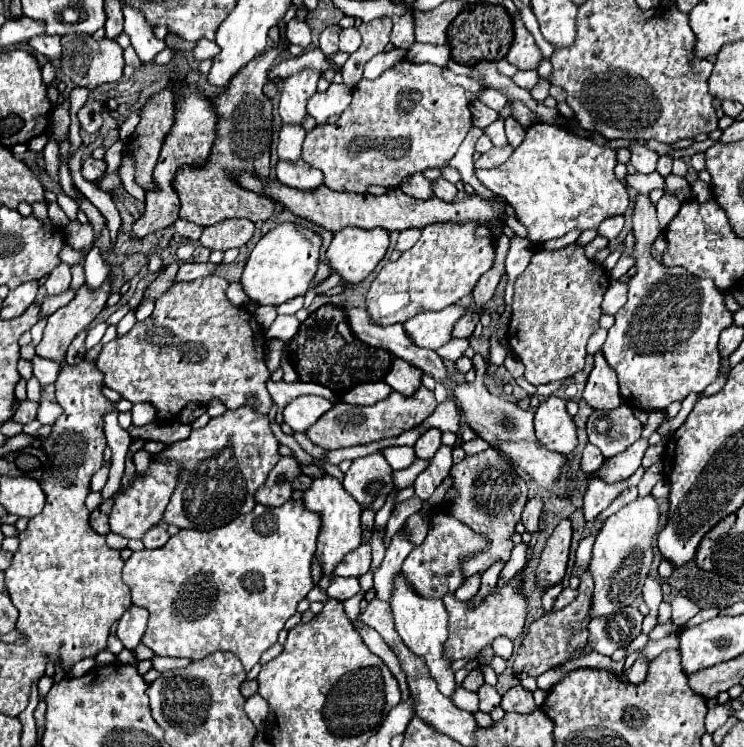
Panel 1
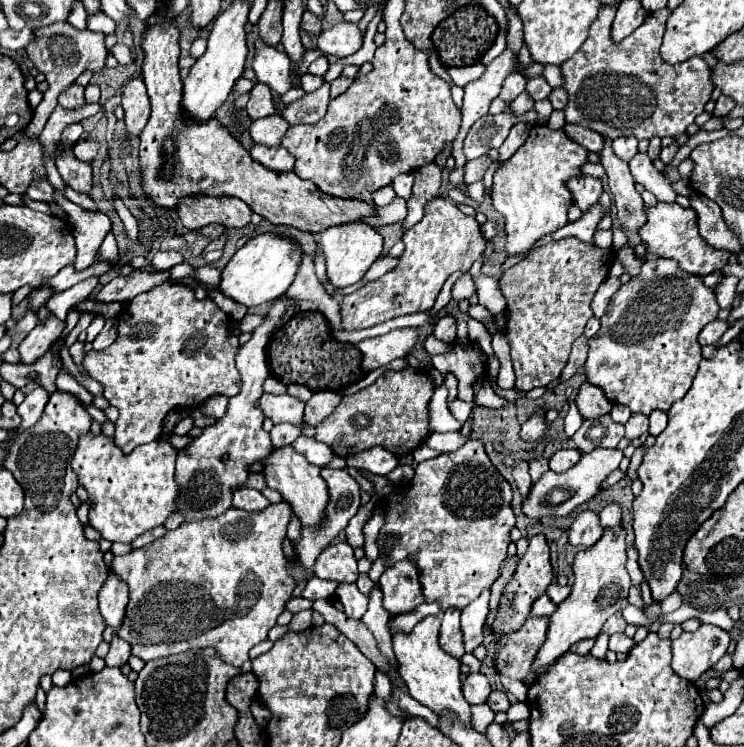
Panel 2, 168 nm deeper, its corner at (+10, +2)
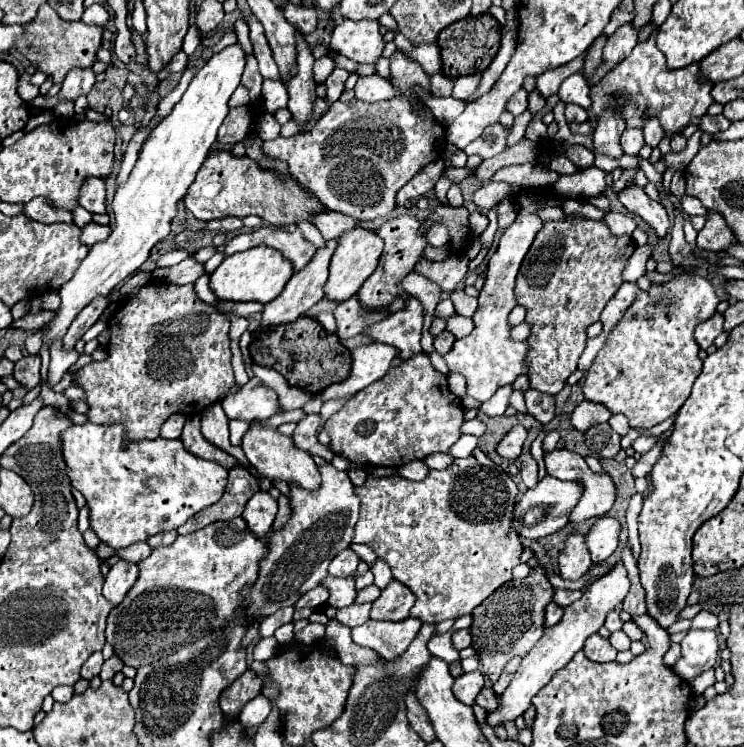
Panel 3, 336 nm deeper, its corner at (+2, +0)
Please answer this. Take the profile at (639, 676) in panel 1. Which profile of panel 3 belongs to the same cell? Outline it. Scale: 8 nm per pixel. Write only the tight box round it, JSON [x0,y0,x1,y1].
[584,634,618,662]

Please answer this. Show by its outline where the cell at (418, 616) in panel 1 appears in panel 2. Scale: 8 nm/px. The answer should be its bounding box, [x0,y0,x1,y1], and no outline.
[392,616,470,724]

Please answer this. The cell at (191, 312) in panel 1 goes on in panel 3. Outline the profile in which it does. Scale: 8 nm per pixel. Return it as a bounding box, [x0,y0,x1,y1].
[74,280,236,440]

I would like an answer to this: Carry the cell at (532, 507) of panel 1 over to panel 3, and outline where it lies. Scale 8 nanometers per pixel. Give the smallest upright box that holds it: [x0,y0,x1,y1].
[518,450,538,488]

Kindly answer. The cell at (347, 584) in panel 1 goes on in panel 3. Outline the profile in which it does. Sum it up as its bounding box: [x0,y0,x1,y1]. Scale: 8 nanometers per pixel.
[294,586,328,610]

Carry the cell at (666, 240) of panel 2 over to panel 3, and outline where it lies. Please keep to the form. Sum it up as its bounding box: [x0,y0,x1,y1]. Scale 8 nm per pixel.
[618,184,670,238]

